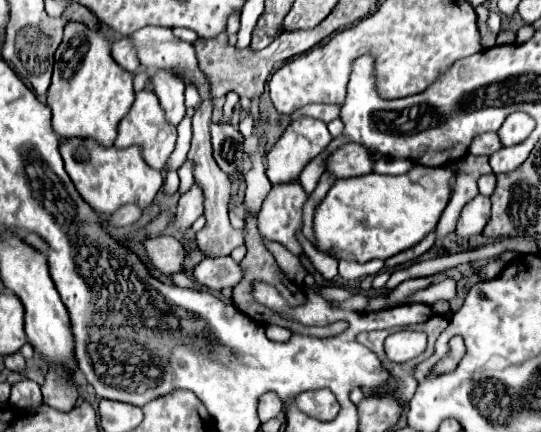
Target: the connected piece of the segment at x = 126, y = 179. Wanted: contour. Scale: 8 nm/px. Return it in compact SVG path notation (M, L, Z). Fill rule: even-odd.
M68 138L60 140L60 154L76 190L82 194L84 200L88 200L88 204L92 204L94 210L104 214L114 214L120 206L128 202L136 202L138 206L146 208L164 184L162 172L144 162L140 146L104 148L92 138Z

